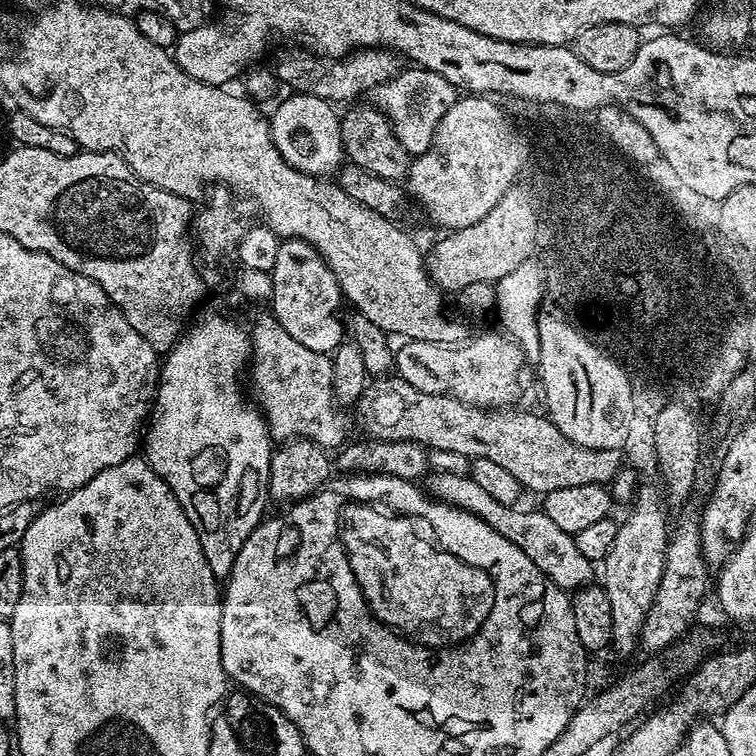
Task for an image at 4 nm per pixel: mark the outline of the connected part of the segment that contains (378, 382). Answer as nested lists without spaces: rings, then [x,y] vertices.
[[[389,374],[383,378],[376,378],[364,389],[358,401],[360,420],[369,437],[374,440],[389,440],[390,442],[418,442],[427,449],[454,450],[455,453],[464,454],[471,458],[481,456],[490,458],[497,466],[510,470],[514,478],[525,489],[528,488],[537,494],[543,494],[561,488],[562,486],[590,486],[591,484],[611,485],[612,480],[622,467],[621,449],[590,450],[586,446],[578,446],[570,442],[554,426],[547,415],[535,416],[532,412],[512,412],[516,410],[485,410],[477,408],[474,404],[464,404],[449,396],[435,396],[426,394],[410,382],[401,380],[399,375]]]

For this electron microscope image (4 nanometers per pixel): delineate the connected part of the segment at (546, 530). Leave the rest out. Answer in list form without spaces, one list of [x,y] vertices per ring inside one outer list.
[[[442,472],[431,473],[426,480],[426,490],[433,499],[449,507],[466,510],[475,519],[482,520],[498,531],[504,541],[510,541],[536,566],[545,579],[554,581],[557,588],[577,590],[593,581],[593,561],[583,557],[578,551],[576,539],[559,529],[543,510],[520,510],[518,506],[497,502],[471,475],[456,475]]]

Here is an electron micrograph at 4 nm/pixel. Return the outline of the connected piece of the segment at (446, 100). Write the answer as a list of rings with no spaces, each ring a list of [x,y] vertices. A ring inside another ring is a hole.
[[[419,66],[408,67],[384,84],[373,88],[370,100],[388,117],[396,137],[408,151],[409,157],[415,158],[432,148],[432,142],[436,139],[437,126],[442,122],[448,109],[456,105],[458,89],[450,82],[446,82],[442,74],[434,74]]]

